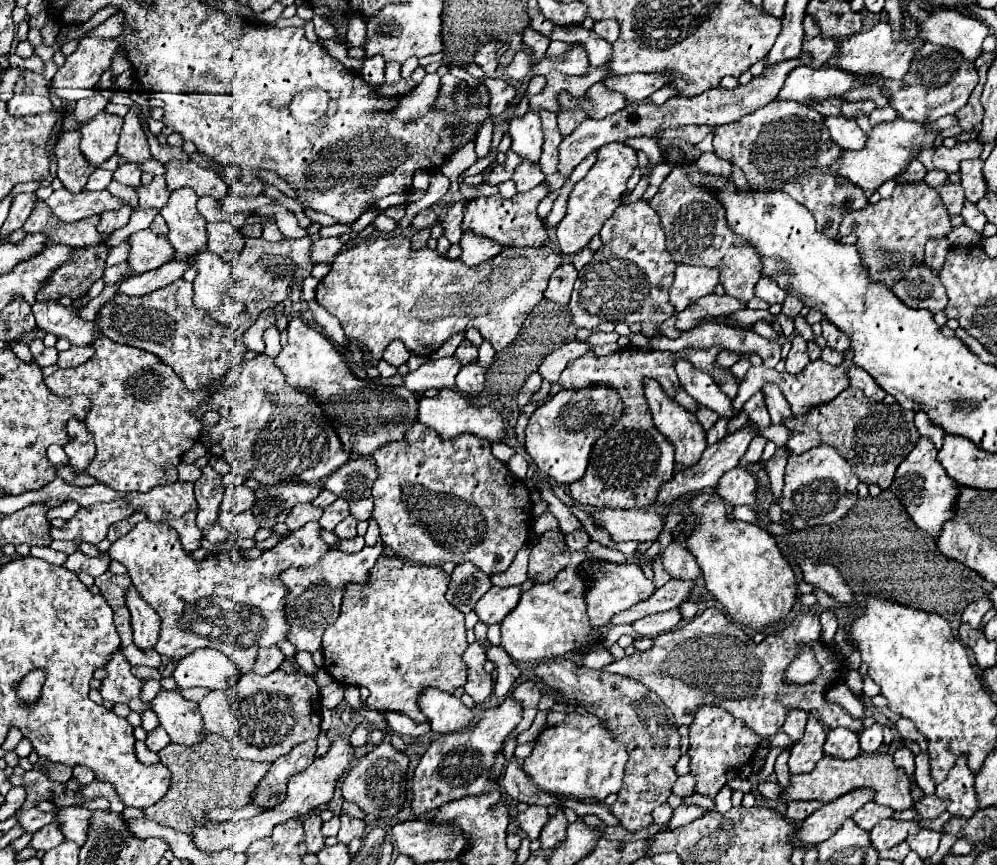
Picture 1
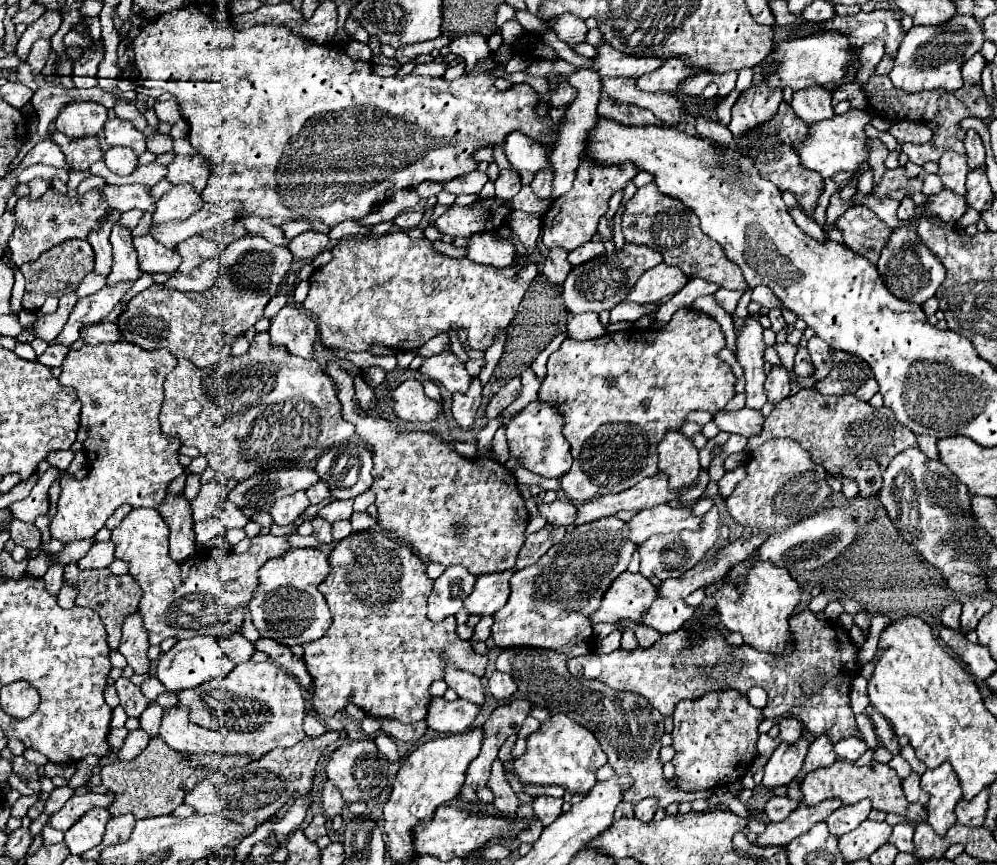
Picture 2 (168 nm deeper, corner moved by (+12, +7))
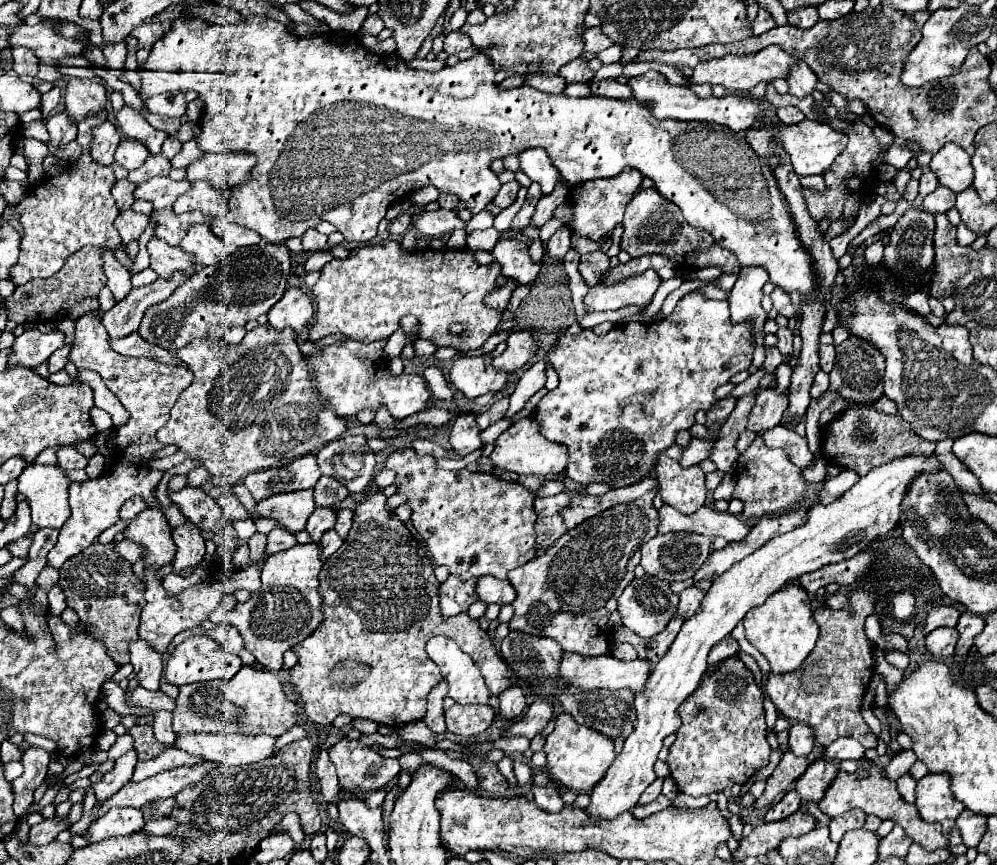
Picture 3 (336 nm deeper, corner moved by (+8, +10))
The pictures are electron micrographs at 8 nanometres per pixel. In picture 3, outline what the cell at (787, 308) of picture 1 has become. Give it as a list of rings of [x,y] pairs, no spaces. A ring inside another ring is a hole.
[[[779,328],[777,338],[779,338],[777,348],[779,348],[781,356],[783,356],[783,364],[789,364],[789,360],[793,358],[793,352],[795,352],[793,350],[793,332],[789,328]]]

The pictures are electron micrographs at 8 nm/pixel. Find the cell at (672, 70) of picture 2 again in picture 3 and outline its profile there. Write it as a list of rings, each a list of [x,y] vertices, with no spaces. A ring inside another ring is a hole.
[[[767,46],[757,54],[729,54],[725,58],[715,58],[709,62],[699,62],[695,66],[695,72],[691,76],[693,82],[697,84],[721,84],[723,88],[727,88],[729,92],[739,90],[739,92],[747,92],[749,88],[753,88],[755,84],[759,84],[761,80],[771,82],[775,78],[787,78],[787,66],[791,62],[797,62],[795,56],[785,54],[783,50],[779,50],[779,46]]]

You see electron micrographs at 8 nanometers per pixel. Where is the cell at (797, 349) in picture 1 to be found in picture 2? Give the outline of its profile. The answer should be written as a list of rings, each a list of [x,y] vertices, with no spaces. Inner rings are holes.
[[[773,365],[771,371],[767,373],[765,389],[767,389],[767,399],[773,401],[773,403],[787,397],[789,391],[791,391],[791,387],[789,387],[789,369],[785,365]]]

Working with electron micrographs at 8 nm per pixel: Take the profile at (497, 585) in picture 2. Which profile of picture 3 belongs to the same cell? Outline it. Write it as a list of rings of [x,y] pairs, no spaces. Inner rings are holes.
[[[479,578],[477,590],[479,590],[479,600],[485,604],[503,606],[503,604],[511,604],[517,596],[511,582],[499,578]]]

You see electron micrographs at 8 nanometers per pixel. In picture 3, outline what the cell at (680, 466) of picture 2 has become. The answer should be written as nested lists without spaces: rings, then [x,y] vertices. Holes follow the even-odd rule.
[[[661,454],[655,476],[661,486],[659,494],[663,504],[673,506],[681,514],[695,514],[705,504],[705,474],[699,466],[683,470],[677,460]]]

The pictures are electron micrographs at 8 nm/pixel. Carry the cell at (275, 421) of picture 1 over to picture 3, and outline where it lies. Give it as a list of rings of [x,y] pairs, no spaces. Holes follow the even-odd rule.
[[[271,324],[257,326],[247,332],[239,344],[225,344],[219,340],[195,340],[175,352],[185,366],[195,374],[193,384],[183,390],[177,404],[171,408],[169,422],[157,430],[157,440],[165,446],[175,444],[187,454],[189,460],[199,460],[209,472],[209,480],[215,486],[233,486],[241,482],[249,472],[265,468],[281,468],[293,460],[317,452],[321,446],[339,438],[345,432],[345,420],[315,394],[313,378],[303,362],[303,354],[297,348],[295,332],[291,328],[275,330]]]

